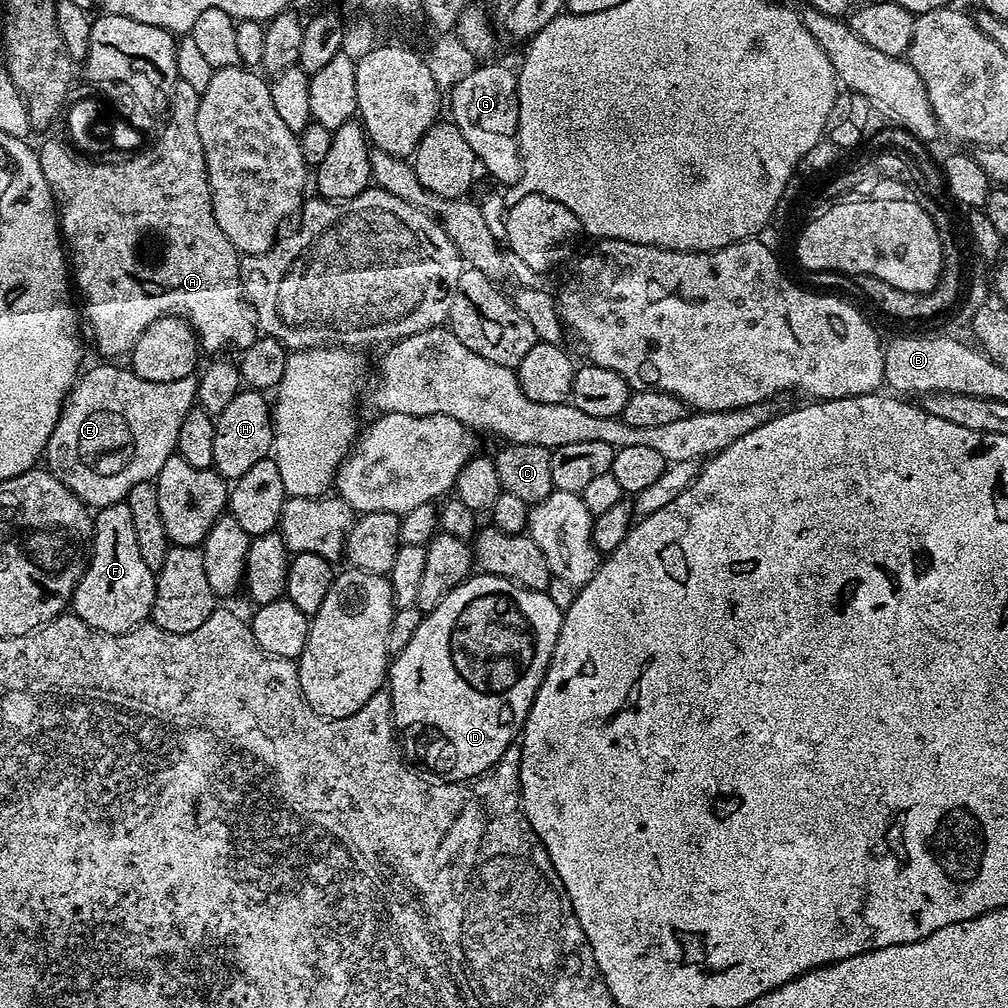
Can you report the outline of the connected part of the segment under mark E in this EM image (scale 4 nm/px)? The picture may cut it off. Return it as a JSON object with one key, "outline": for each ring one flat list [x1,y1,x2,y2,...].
{"outline":[[100,363,104,364,90,369,89,372,87,369,73,384,46,449,47,471,53,472,92,510,121,503,130,489,138,486,138,482,155,481,166,458,176,452,178,430,182,430,186,414,196,404,198,383,195,375,178,378,178,382,146,382,146,378,138,378,127,367,119,368,116,365,119,363]]}

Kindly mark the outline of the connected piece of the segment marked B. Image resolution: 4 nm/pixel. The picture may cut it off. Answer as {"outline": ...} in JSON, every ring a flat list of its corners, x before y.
{"outline":[[900,336,884,344,884,384,893,393,949,392,974,398,1001,399,998,362,971,343,963,344,952,336]]}

